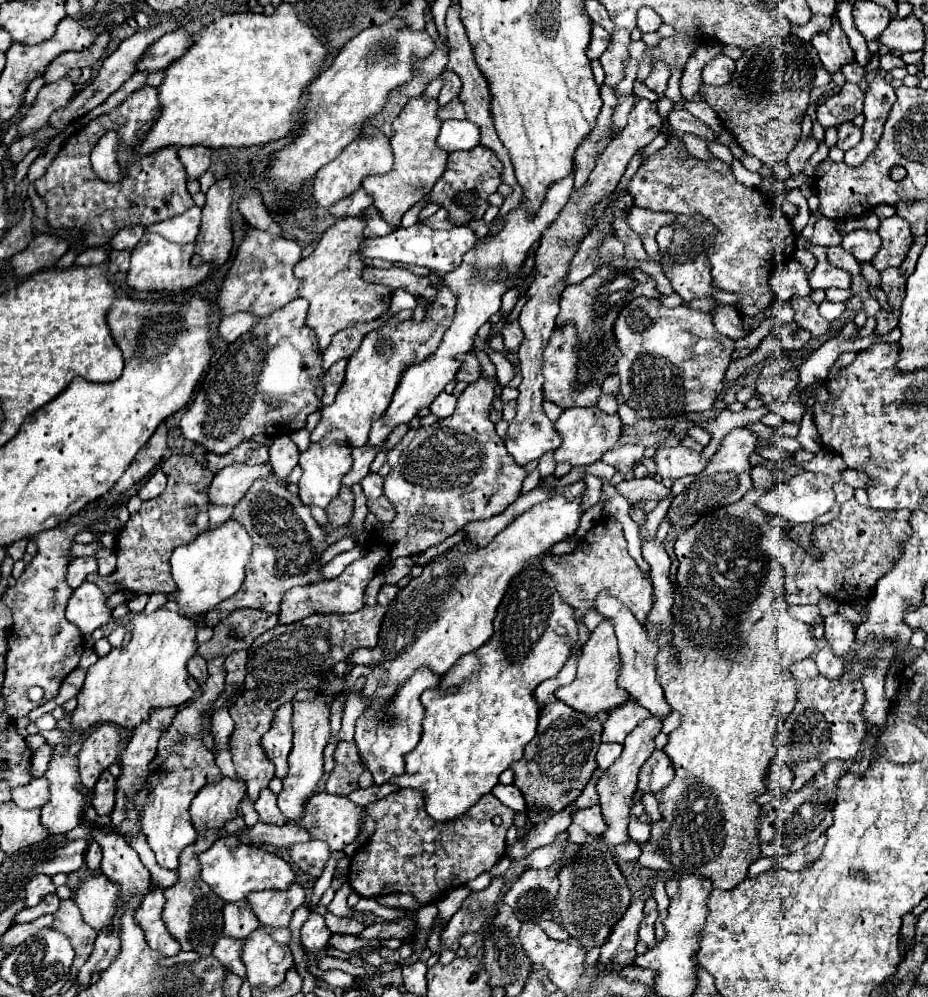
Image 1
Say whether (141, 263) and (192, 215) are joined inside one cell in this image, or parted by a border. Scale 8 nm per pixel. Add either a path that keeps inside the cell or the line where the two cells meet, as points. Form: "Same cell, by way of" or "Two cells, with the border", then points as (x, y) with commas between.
Two cells, with the border (147, 232), (158, 233), (158, 235), (165, 237), (166, 239), (168, 239), (168, 241), (173, 241), (177, 244), (188, 244), (195, 242)

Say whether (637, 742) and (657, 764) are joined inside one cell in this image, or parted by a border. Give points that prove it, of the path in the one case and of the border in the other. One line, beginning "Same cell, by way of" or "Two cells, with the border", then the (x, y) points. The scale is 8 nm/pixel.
Two cells, with the border (637, 788), (640, 767), (642, 767), (642, 765), (650, 758), (650, 755), (652, 755), (652, 753), (655, 750)

